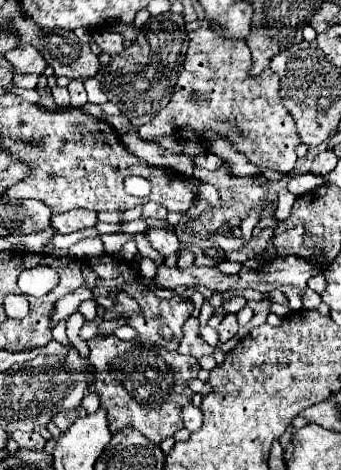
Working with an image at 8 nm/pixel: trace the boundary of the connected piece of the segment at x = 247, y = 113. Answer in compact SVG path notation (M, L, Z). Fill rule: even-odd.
M207 19L187 21L189 49L183 61L183 71L173 87L171 101L149 123L139 127L143 141L153 141L159 135L175 135L177 129L193 129L205 145L211 145L207 135L219 135L243 153L255 167L271 169L281 175L291 175L295 169L299 135L291 115L279 99L279 77L265 69L259 75L249 75L251 51L247 43L229 43L221 35L209 31Z

